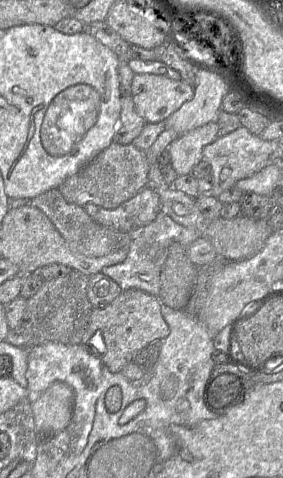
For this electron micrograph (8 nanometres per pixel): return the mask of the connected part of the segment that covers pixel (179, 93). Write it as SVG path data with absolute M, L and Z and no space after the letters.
M135 74L131 95L140 116L147 123L167 119L194 96L194 87L184 80L157 74Z

